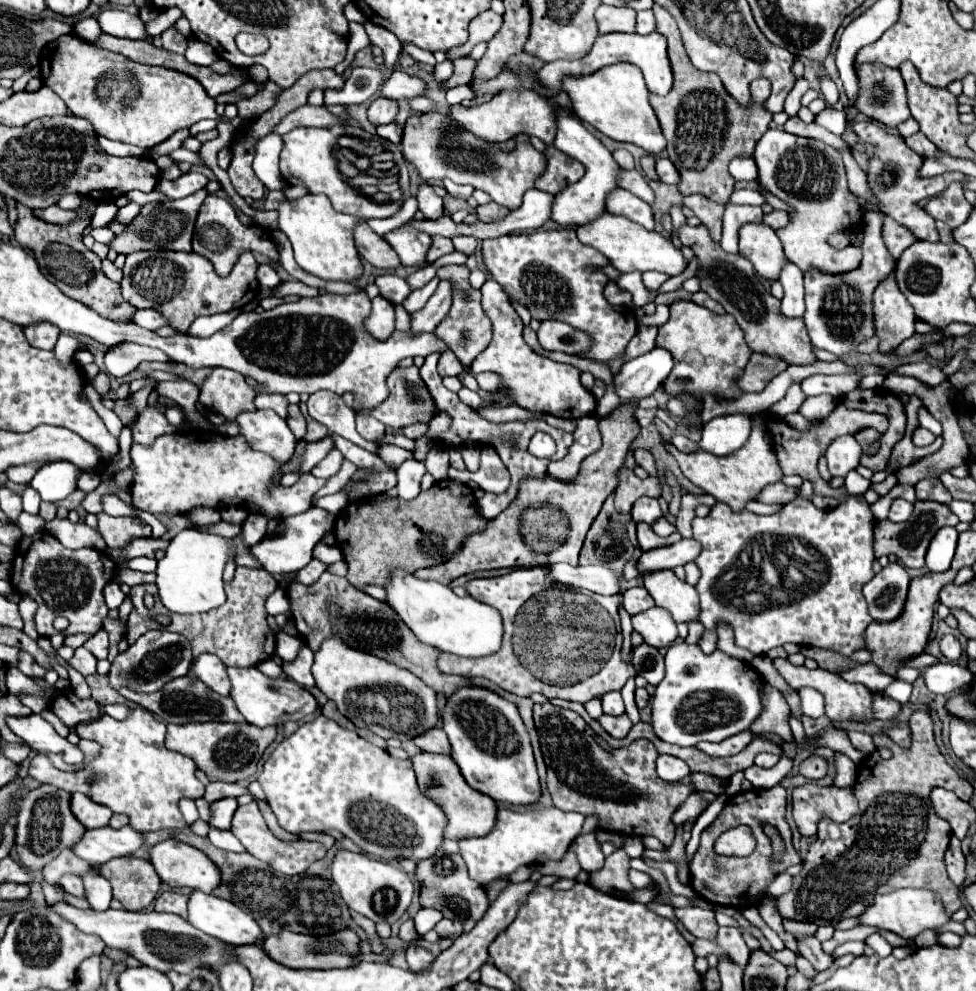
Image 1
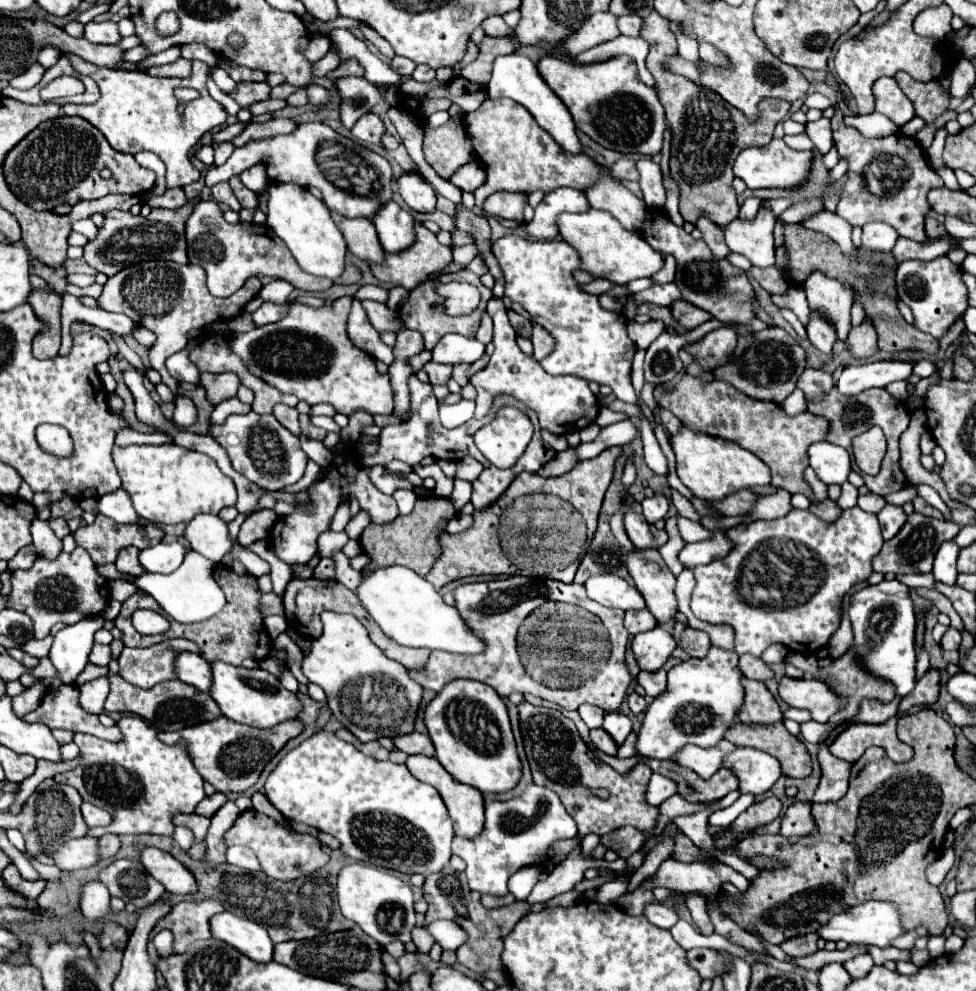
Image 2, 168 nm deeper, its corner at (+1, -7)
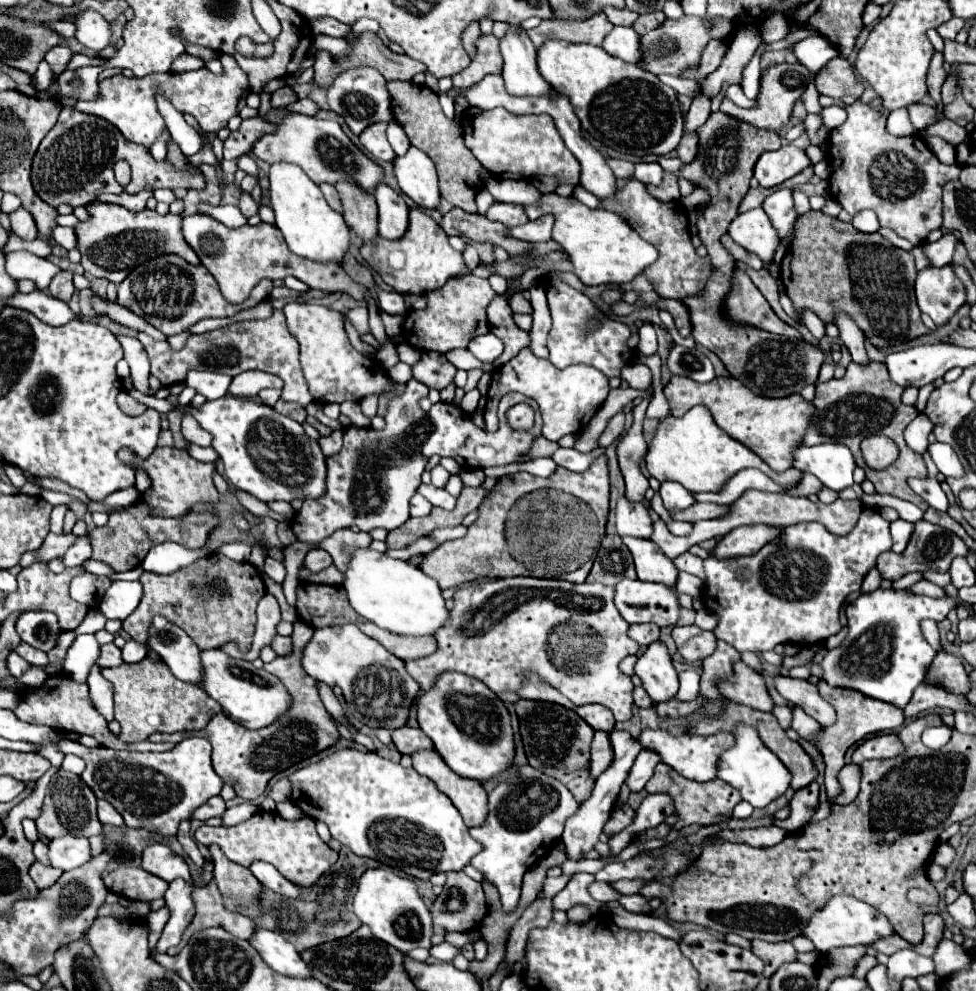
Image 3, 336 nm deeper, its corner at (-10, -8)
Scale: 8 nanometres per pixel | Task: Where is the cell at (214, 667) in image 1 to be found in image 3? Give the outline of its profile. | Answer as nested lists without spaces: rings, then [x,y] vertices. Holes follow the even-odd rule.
[[[154,616],[148,630],[148,648],[162,658],[162,662],[176,678],[182,682],[198,684],[202,674],[202,664],[198,662],[200,650],[194,646],[190,636],[186,636],[164,616]]]

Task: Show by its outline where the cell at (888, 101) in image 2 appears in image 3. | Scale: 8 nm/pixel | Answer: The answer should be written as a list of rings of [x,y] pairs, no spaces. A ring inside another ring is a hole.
[[[912,104],[912,106],[908,106],[908,112],[910,112],[910,120],[916,130],[922,130],[930,124],[936,124],[938,120],[944,118],[944,114],[938,114],[936,108],[924,106],[924,104]]]

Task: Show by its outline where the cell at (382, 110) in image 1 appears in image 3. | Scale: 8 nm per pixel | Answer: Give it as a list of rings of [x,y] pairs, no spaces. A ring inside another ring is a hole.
[[[380,122],[380,124],[372,124],[368,126],[362,134],[360,134],[360,142],[362,146],[378,160],[384,160],[384,162],[392,162],[396,158],[394,150],[390,150],[390,144],[386,140],[386,124]]]

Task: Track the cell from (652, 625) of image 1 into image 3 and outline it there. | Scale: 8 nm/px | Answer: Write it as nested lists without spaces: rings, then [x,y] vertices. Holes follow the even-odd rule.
[[[654,642],[638,658],[636,676],[642,680],[642,688],[658,704],[672,700],[678,692],[678,674],[672,666],[668,648],[662,642]]]

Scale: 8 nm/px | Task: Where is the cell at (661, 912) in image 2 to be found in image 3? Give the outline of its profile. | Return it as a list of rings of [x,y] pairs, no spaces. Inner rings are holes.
[[[634,894],[634,896],[622,896],[618,902],[620,902],[628,912],[640,912],[640,914],[648,914],[648,912],[650,912],[648,900],[642,898],[640,894]]]

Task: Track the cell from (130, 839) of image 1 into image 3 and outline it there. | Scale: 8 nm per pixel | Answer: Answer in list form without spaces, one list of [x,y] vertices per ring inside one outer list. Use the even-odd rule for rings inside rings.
[[[60,836],[48,840],[48,858],[54,868],[72,870],[90,860],[90,844],[86,838]]]

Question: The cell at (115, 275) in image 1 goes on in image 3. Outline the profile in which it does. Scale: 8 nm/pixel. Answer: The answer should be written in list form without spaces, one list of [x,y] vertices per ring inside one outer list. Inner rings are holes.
[[[8,252],[6,254],[6,272],[14,280],[32,280],[36,290],[46,292],[52,276],[60,268],[46,258],[38,258],[30,252]]]

